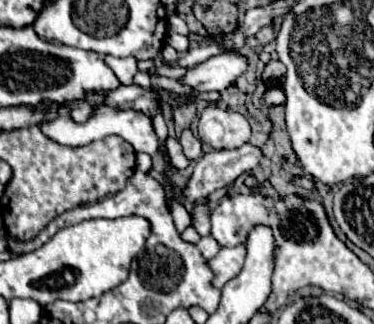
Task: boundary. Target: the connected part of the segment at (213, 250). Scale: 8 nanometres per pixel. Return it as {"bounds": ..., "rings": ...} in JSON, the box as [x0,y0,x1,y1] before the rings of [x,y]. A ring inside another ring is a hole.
{"bounds":[196,235,220,259],"rings":[[[210,235],[202,237],[202,239],[196,243],[196,247],[200,249],[200,253],[202,253],[206,259],[212,259],[212,257],[220,251],[218,241],[214,241],[214,237],[210,237]]]}

